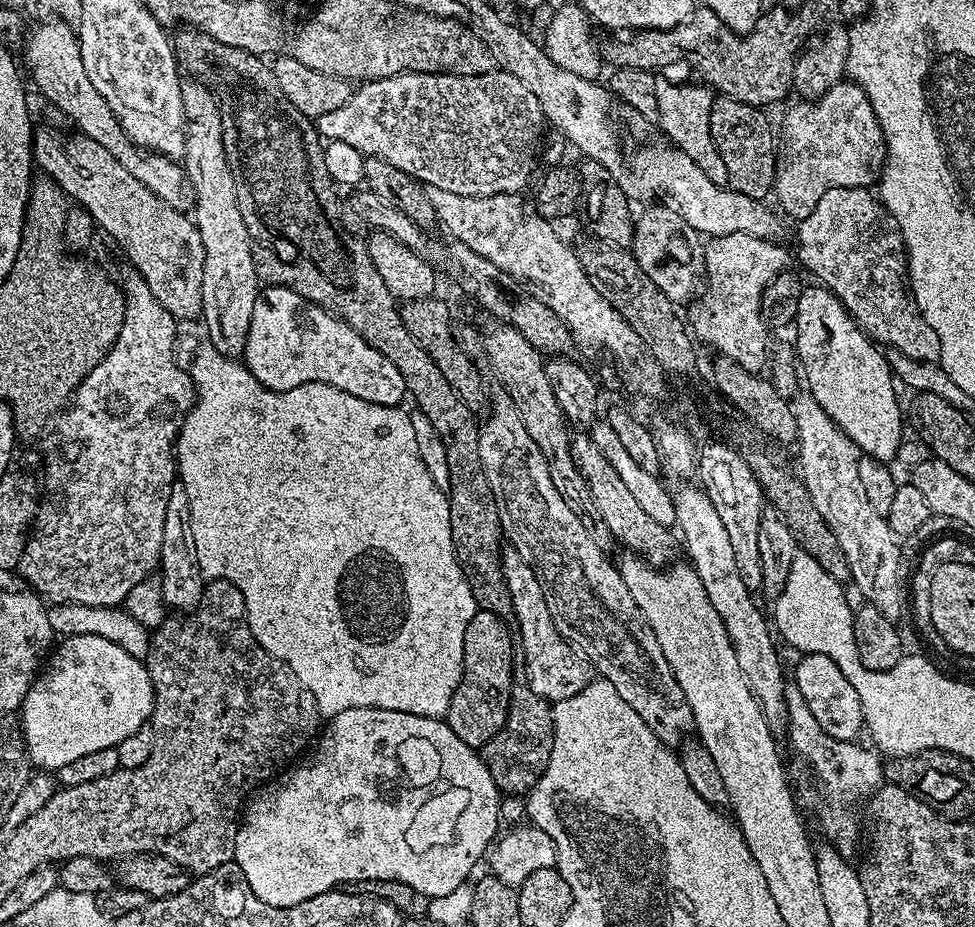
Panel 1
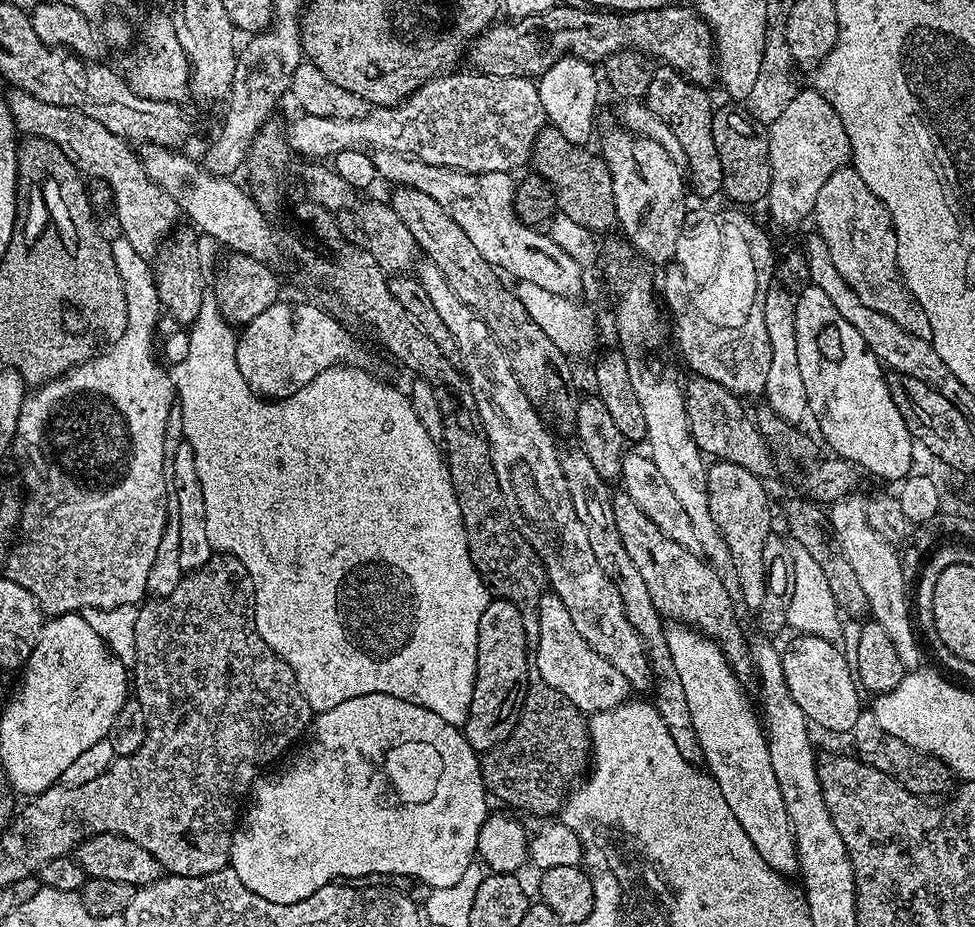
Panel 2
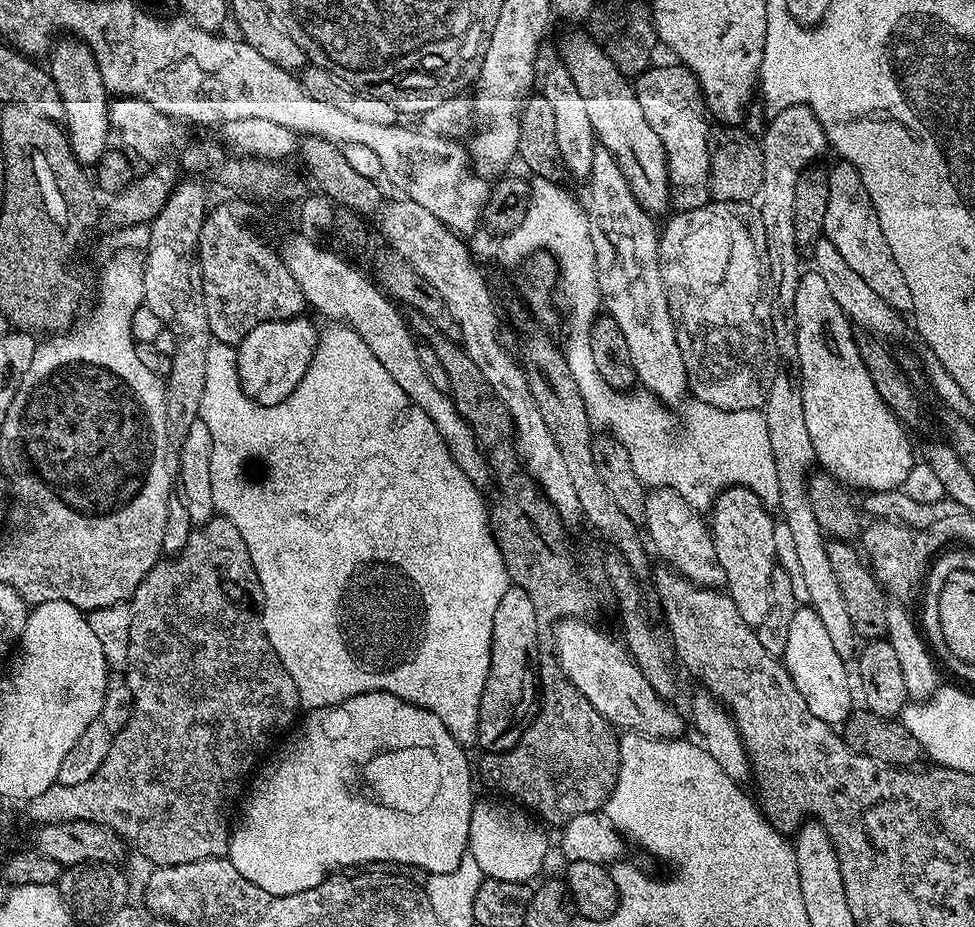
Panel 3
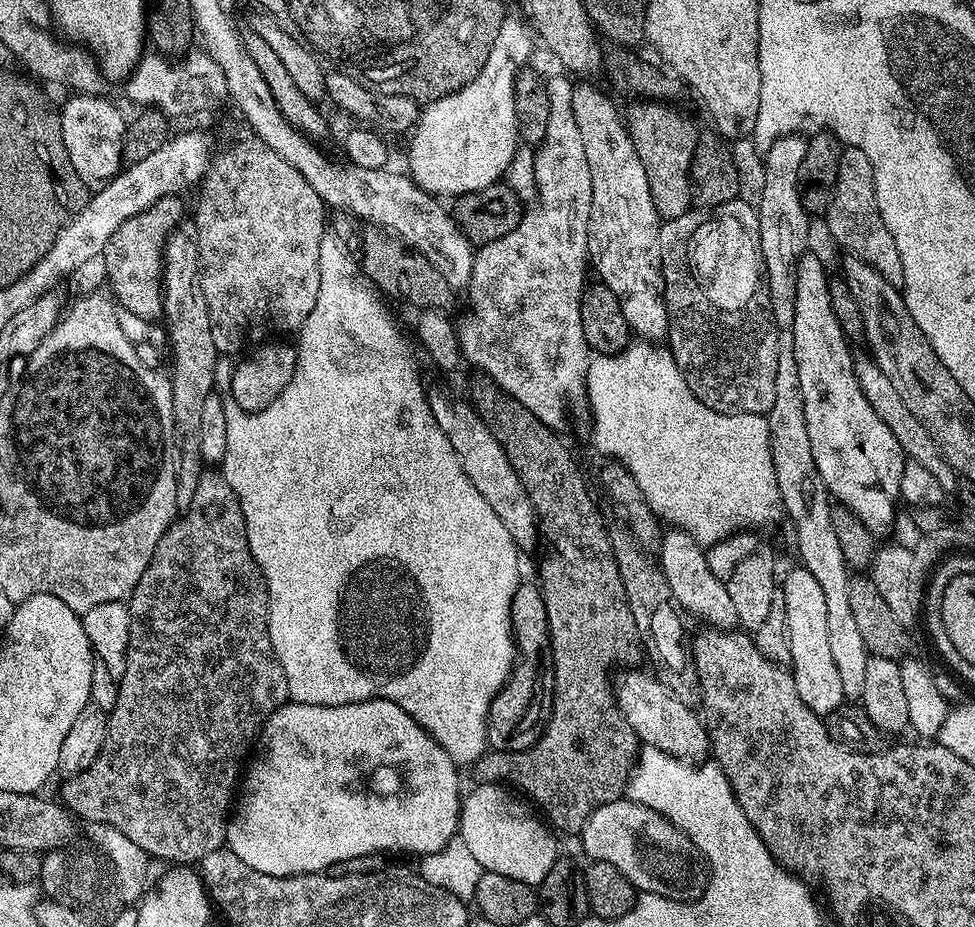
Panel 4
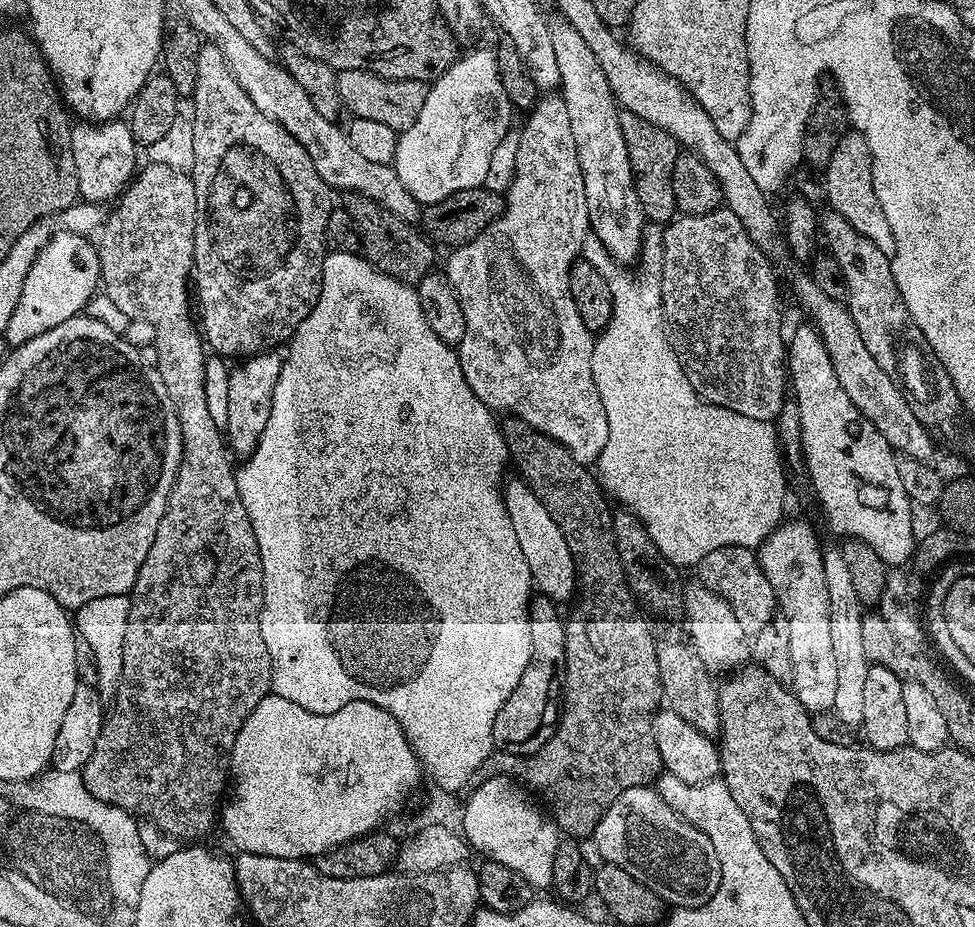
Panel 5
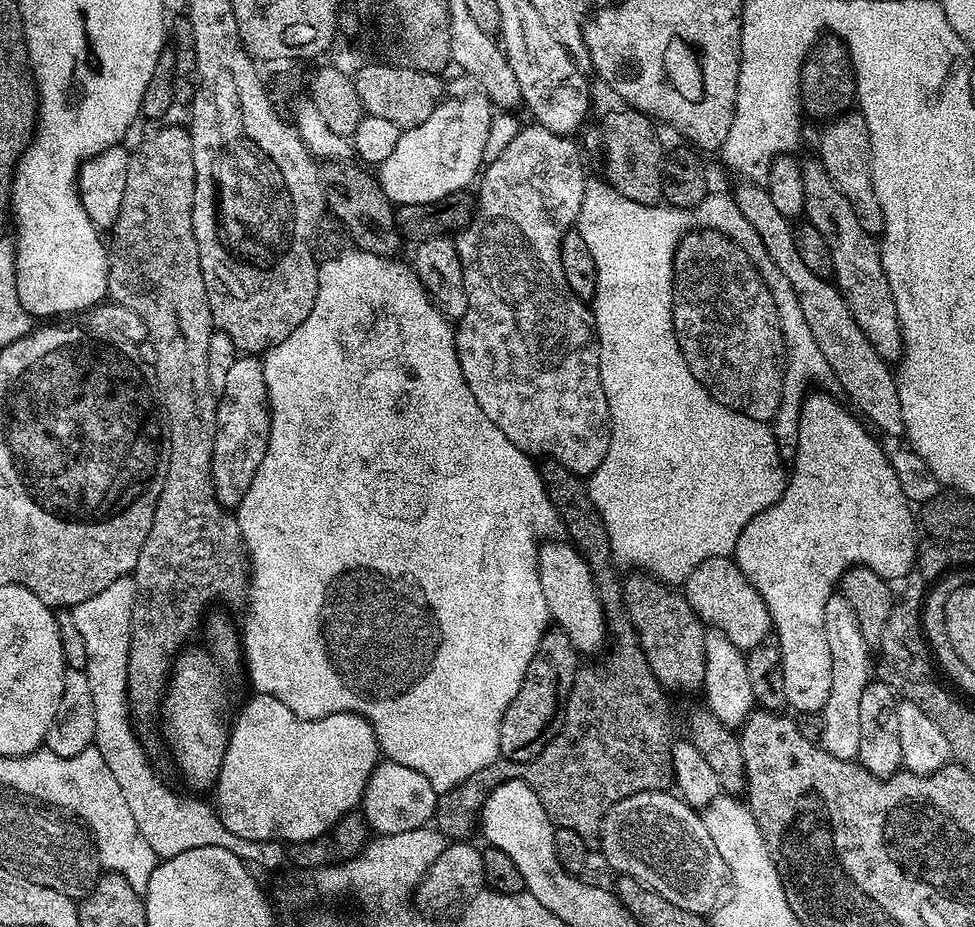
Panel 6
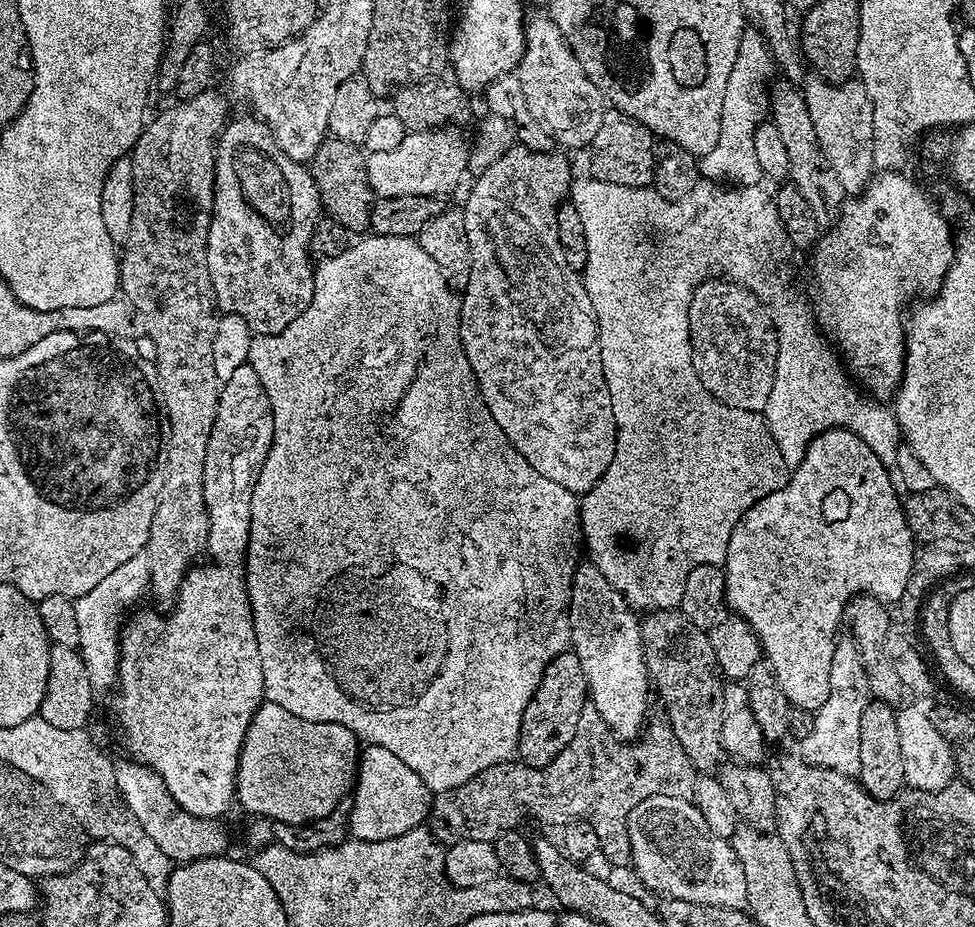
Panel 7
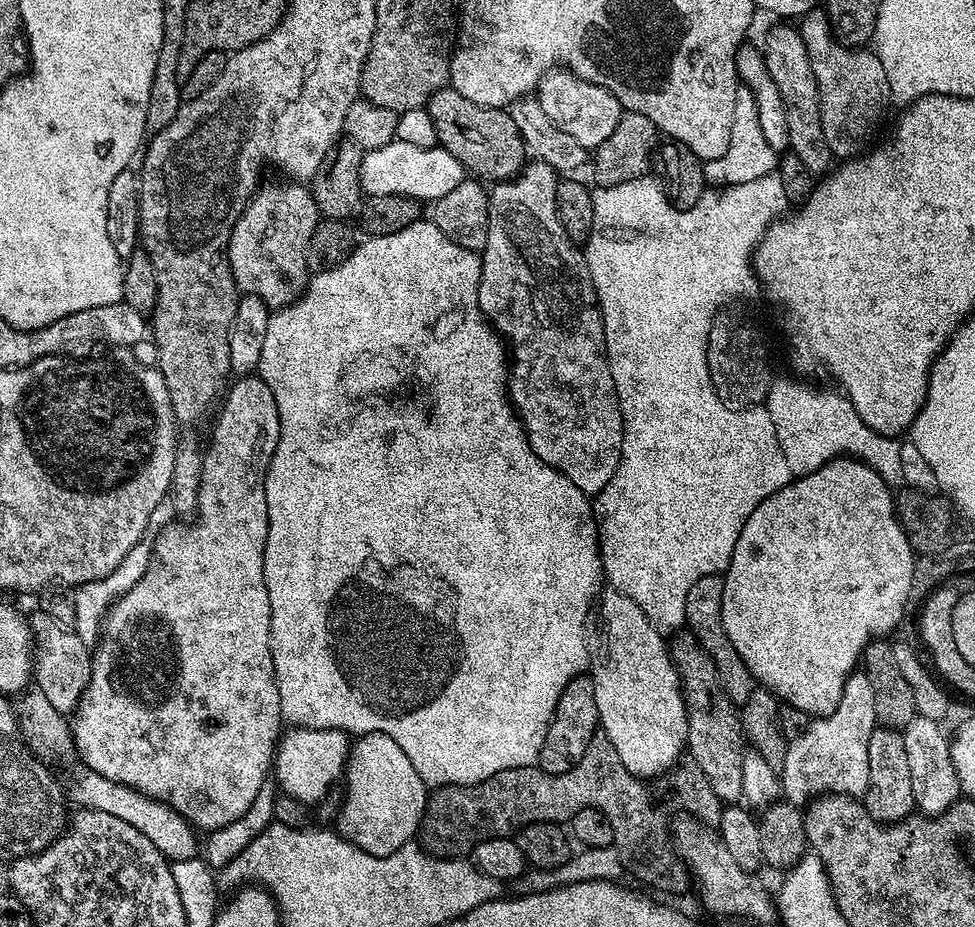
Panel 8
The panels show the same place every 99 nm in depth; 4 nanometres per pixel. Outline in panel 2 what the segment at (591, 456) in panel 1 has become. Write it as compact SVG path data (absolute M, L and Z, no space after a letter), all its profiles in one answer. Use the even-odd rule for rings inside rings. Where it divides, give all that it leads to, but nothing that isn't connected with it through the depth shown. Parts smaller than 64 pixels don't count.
M617 491L610 503L614 522L618 525L618 534L622 534L622 546L634 558L634 567L642 573L642 582L646 582L646 591L650 593L650 602L659 610L665 621L683 624L694 628L715 642L724 652L736 675L747 678L753 675L754 665L750 651L749 637L744 637L744 628L736 617L736 608L732 605L732 596L724 585L719 571L713 568L703 555L693 549L674 542L674 538L666 538L646 514L634 503L627 492Z

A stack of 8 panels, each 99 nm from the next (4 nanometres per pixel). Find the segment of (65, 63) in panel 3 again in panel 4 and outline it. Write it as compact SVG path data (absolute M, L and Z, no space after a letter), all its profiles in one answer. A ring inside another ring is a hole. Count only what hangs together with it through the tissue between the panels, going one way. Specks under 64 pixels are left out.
M72 94L59 109L62 122L62 142L70 154L70 163L78 170L78 178L90 190L97 190L114 179L122 169L123 138L126 117L100 94Z

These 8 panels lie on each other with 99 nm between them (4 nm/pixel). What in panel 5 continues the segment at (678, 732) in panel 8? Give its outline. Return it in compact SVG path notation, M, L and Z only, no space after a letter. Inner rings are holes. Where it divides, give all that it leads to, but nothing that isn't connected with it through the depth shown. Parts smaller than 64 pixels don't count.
M515 478L503 485L504 509L514 526L514 536L518 538L518 550L522 550L522 558L526 558L526 566L532 575L535 591L551 600L571 601L577 595L576 563L570 554L570 546L566 546L566 538L562 538L562 530L558 530L558 522L550 518L550 510L538 502L532 489L523 479Z

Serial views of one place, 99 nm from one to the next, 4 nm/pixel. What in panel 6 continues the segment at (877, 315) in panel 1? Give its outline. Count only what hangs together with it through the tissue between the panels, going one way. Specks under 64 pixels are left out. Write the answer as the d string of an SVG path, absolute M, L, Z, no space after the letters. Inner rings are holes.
M849 110L842 116L823 125L824 133L820 136L819 163L830 174L830 178L850 198L850 206L860 219L860 225L867 232L880 234L884 231L884 215L882 206L878 206L878 198L872 189L872 147L870 146L870 134L859 111Z

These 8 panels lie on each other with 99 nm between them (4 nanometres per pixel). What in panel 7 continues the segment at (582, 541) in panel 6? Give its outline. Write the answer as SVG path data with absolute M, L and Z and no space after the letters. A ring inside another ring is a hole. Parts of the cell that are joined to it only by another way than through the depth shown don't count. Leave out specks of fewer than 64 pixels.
M586 706L582 710L582 718L578 718L578 730L574 730L574 738L544 768L532 768L523 762L505 762L495 764L482 770L474 778L462 782L445 792L432 796L432 807L428 809L426 827L432 837L445 846L458 842L495 841L496 835L503 828L512 828L516 824L516 816L532 815L540 824L557 824L563 826L571 820L585 820L594 826L600 839L600 852L610 863L616 864L620 856L627 857L628 850L628 815L636 811L638 803L648 796L677 796L689 799L696 791L692 783L692 773L697 771L690 758L686 758L686 750L676 741L676 735L666 722L652 723L647 727L647 734L635 742L617 740L608 731L608 725L597 714L596 709Z

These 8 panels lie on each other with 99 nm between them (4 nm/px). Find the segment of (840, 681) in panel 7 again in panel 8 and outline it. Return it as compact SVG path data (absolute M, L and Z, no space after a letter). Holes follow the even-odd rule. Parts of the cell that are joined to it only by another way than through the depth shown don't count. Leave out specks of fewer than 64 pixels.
M857 670L848 677L834 714L813 719L802 738L789 743L784 769L778 774L783 799L804 806L813 798L829 794L863 797L870 778L870 734L877 726L874 689L870 687L867 672Z

